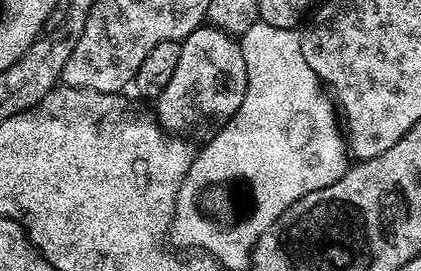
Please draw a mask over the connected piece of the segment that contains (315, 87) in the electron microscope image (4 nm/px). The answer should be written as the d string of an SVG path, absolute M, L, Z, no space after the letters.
M259 20L256 24L252 24L252 28L248 28L246 34L241 35L240 45L244 52L244 64L248 76L244 100L238 111L215 133L219 134L202 151L200 149L197 151L194 163L191 164L190 170L187 172L190 175L190 182L206 182L206 178L218 178L218 174L262 174L262 189L259 192L274 194L274 202L289 202L290 205L296 204L296 200L300 200L302 196L308 196L308 192L316 192L320 188L328 188L328 184L336 184L336 180L340 180L340 176L344 176L348 169L348 161L346 162L348 142L344 137L344 130L340 125L340 118L336 113L336 106L331 95L324 89L324 83L316 76L316 72L312 72L312 68L308 68L308 60L304 60L301 33L297 29L276 28Z

